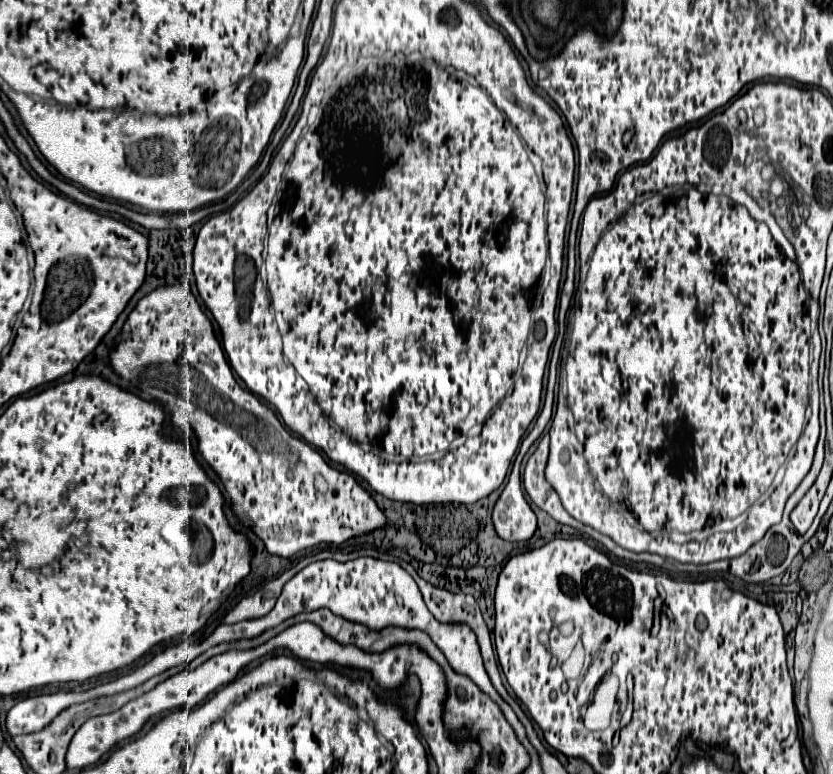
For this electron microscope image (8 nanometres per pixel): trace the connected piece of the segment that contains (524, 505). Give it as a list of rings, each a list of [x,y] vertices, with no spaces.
[[[545,407],[545,409],[541,409],[541,413],[539,413],[539,415],[537,415],[537,419],[535,419],[535,427],[533,427],[523,438],[519,446],[507,485],[505,485],[503,493],[499,495],[499,499],[497,499],[497,503],[495,503],[495,507],[493,507],[493,527],[495,527],[495,531],[497,531],[497,535],[499,535],[501,539],[505,539],[505,541],[527,541],[527,539],[531,539],[531,535],[535,533],[537,517],[535,517],[535,513],[531,511],[531,507],[529,507],[529,503],[527,503],[527,499],[525,499],[522,488],[521,463],[531,445],[543,433],[543,429],[545,429],[545,425],[549,423],[549,419],[551,419],[551,409],[547,409],[547,407]]]

